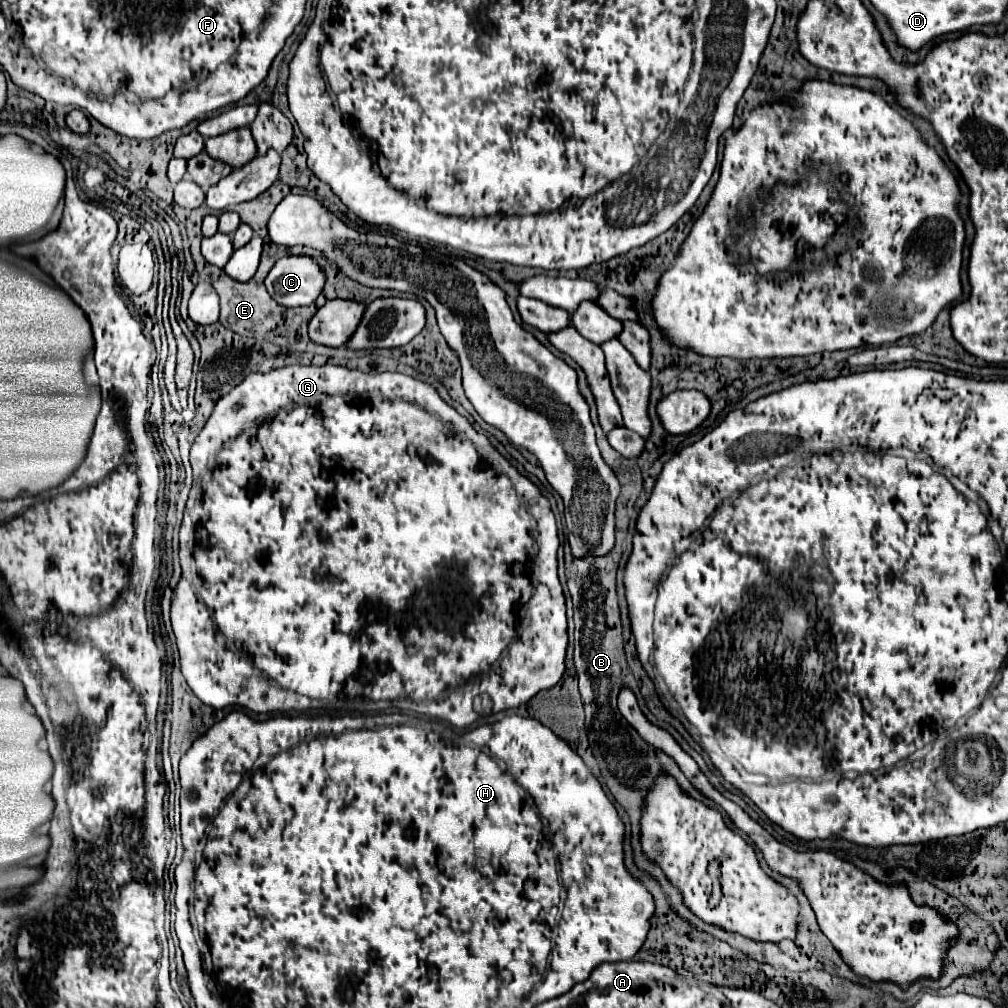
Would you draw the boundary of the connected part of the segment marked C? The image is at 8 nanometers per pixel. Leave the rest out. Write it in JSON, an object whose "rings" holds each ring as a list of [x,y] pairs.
{"rings":[[[284,256],[266,278],[268,294],[282,306],[308,306],[322,292],[326,274],[312,256]]]}

